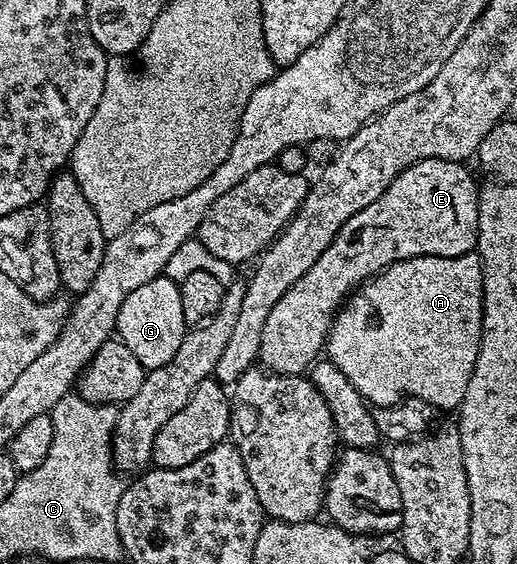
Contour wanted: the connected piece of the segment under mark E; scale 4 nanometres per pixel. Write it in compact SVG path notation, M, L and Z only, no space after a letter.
M421 159L404 169L372 201L372 205L364 205L360 213L348 217L336 233L332 245L316 257L316 265L296 281L276 301L272 313L268 313L268 321L264 321L264 333L260 333L260 353L258 363L267 371L275 375L306 375L314 366L316 360L323 354L326 339L330 335L330 326L344 300L355 289L362 286L366 280L379 275L386 267L391 267L396 261L404 261L421 255L435 255L436 257L460 257L471 254L478 246L478 193L479 184L474 184L470 171L462 163L453 163L443 159Z

